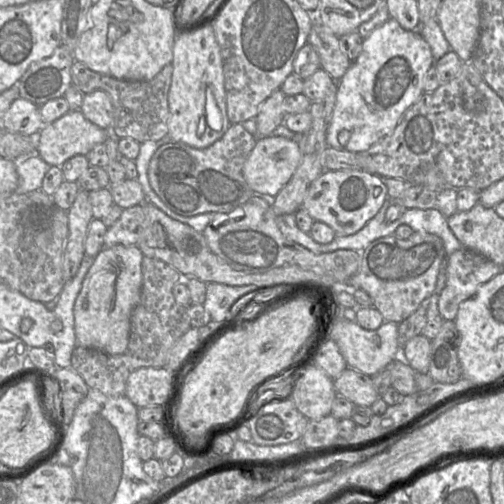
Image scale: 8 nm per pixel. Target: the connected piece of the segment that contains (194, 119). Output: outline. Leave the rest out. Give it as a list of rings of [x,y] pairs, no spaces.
[[[213,25],[176,35],[171,64],[167,137],[171,142],[182,142],[196,149],[207,148],[232,125],[227,115],[223,59]]]

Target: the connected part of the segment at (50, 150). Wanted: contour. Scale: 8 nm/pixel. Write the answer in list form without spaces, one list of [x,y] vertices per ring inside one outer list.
[[[80,110],[69,111],[40,130],[37,154],[50,166],[61,167],[73,156],[86,156],[110,136],[113,136],[110,129],[93,124]]]

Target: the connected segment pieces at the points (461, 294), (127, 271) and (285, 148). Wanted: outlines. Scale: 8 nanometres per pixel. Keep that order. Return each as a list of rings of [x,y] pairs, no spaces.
[[[465,247],[448,255],[445,263],[446,284],[438,298],[438,313],[444,320],[454,321],[460,304],[471,298],[481,285],[503,272],[503,266]]]
[[[137,245],[105,246],[88,270],[74,304],[78,346],[108,355],[123,354],[129,343],[130,317],[141,297],[143,253]]]
[[[282,136],[258,137],[244,163],[243,175],[254,194],[273,199],[289,182],[301,161],[297,139]]]

